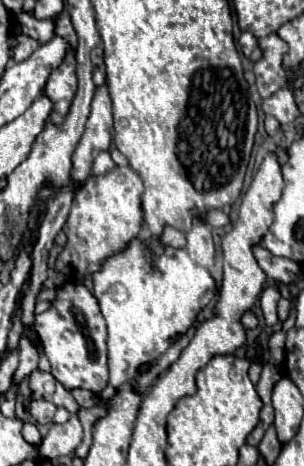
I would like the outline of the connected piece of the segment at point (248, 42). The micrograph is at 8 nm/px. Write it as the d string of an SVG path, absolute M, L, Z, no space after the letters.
M243 33L243 35L239 37L239 45L241 45L243 55L245 55L245 57L249 57L249 55L251 55L251 51L257 47L257 37L255 37L253 33Z

